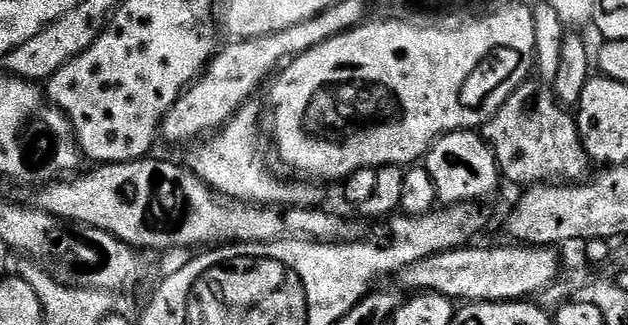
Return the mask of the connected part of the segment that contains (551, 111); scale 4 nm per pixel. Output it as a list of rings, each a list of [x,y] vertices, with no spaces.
[[[540,80],[523,82],[496,116],[480,128],[480,133],[494,152],[501,177],[521,188],[551,180],[578,184],[589,175],[588,168],[591,169],[592,163],[583,148],[577,119],[563,108],[549,83]]]

